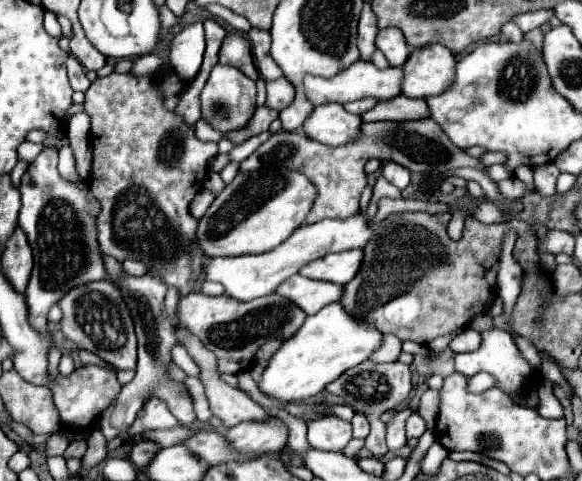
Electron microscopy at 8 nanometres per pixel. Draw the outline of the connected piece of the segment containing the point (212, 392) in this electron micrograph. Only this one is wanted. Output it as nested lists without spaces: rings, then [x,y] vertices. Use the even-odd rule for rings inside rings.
[[[175,327],[175,333],[177,333],[179,343],[189,351],[189,355],[191,355],[191,357],[195,359],[195,363],[199,365],[199,369],[201,369],[201,381],[203,381],[203,385],[205,385],[205,393],[207,393],[211,411],[213,411],[215,417],[219,417],[219,419],[225,423],[225,427],[235,427],[235,425],[239,425],[239,423],[243,423],[243,421],[267,421],[267,419],[271,417],[271,415],[269,415],[259,403],[255,403],[247,393],[239,391],[237,387],[227,385],[225,381],[221,381],[221,375],[215,371],[215,355],[213,355],[209,349],[205,349],[203,343],[201,343],[197,337],[189,335],[187,331],[183,331],[183,329],[179,329],[179,327]]]

